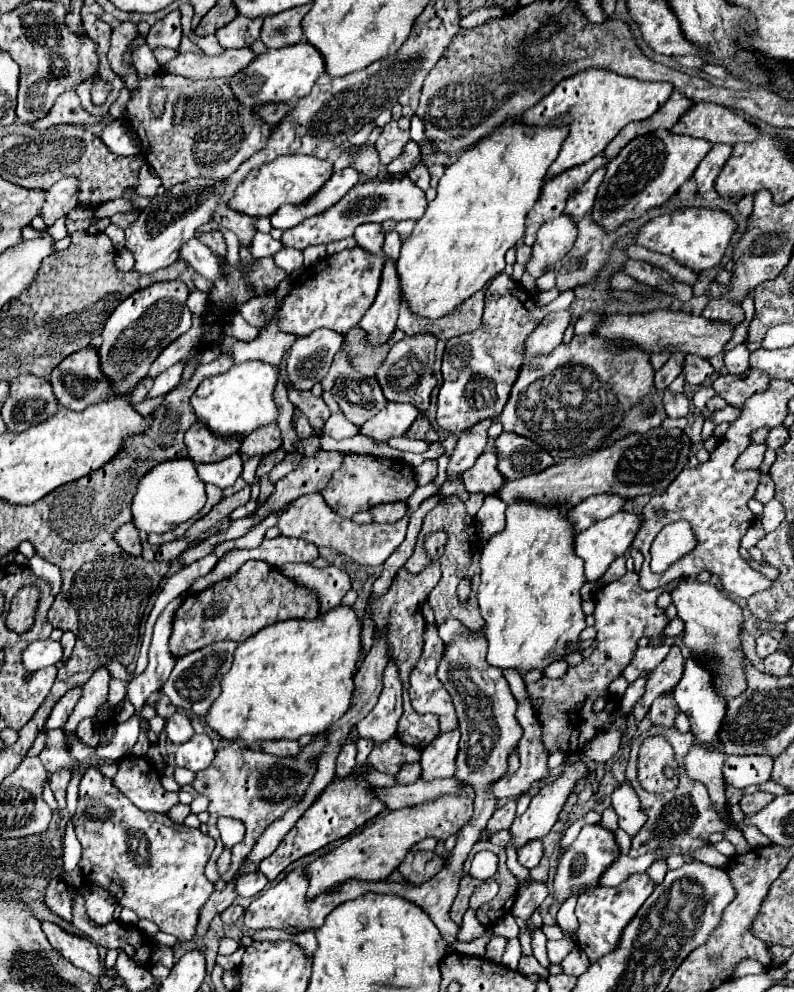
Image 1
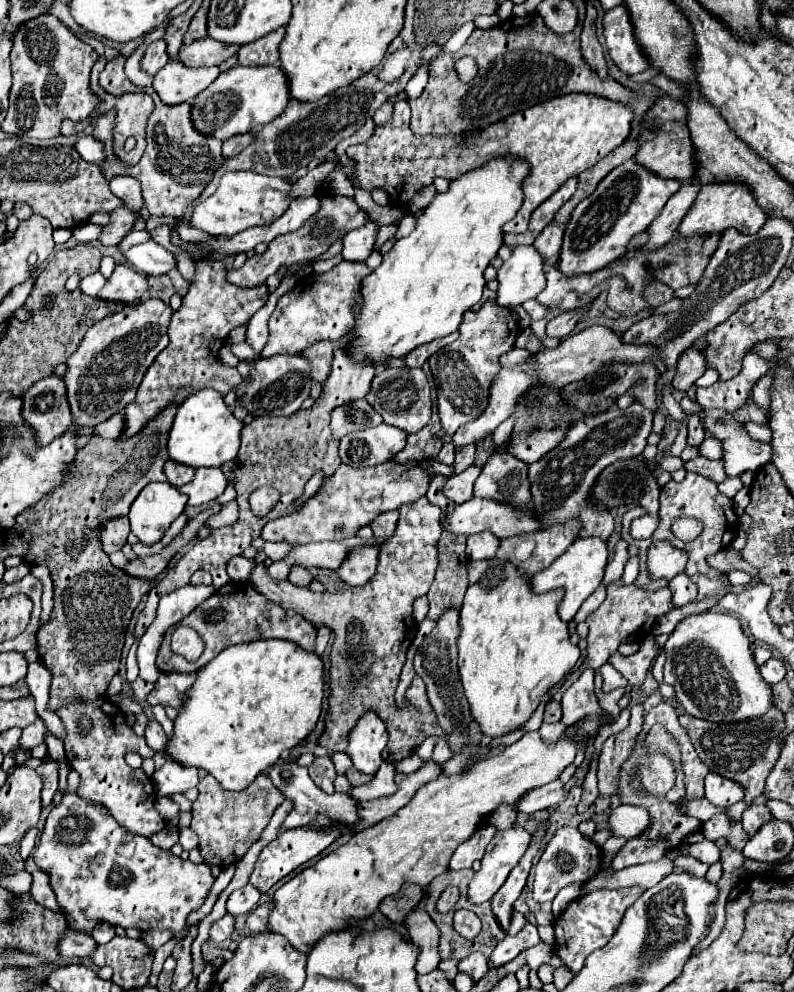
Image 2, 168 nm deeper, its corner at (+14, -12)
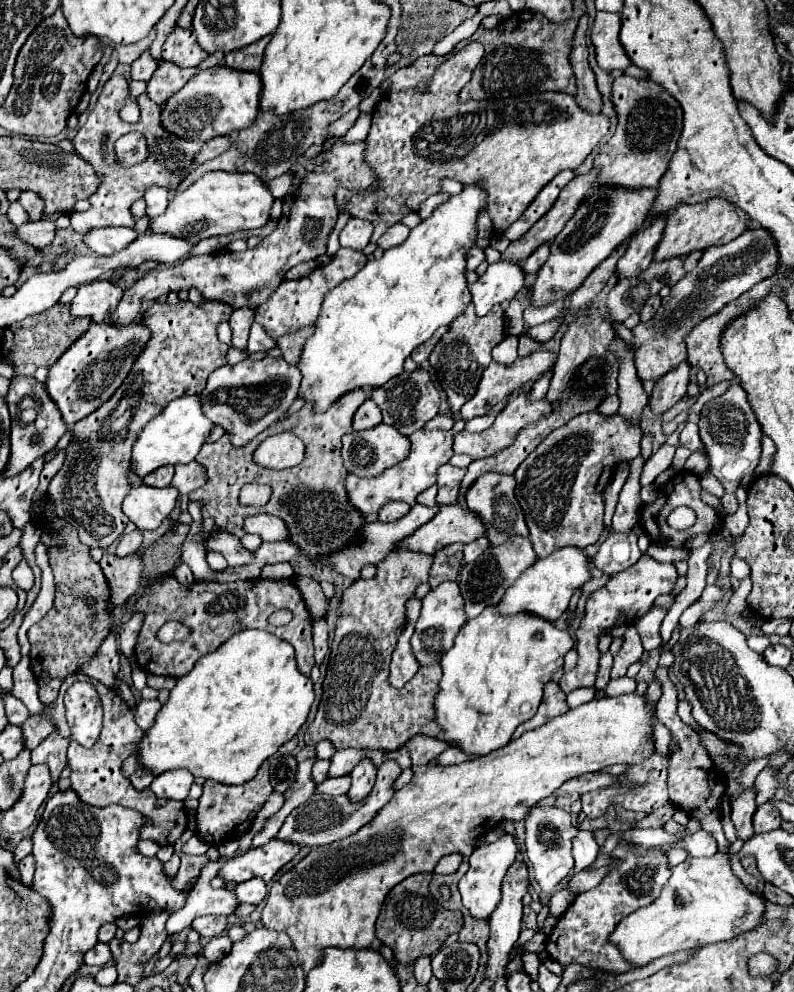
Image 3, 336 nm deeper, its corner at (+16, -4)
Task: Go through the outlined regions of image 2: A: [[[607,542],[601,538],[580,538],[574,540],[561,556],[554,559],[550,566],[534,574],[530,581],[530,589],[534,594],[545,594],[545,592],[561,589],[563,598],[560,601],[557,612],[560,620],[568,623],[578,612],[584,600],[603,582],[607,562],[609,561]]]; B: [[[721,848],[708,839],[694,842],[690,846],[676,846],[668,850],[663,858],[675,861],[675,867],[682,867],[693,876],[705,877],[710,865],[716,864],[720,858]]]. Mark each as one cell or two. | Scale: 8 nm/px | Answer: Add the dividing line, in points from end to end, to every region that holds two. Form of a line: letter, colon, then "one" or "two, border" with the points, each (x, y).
A: one
B: two, border (675, 861), (680, 856), (688, 856), (709, 865)

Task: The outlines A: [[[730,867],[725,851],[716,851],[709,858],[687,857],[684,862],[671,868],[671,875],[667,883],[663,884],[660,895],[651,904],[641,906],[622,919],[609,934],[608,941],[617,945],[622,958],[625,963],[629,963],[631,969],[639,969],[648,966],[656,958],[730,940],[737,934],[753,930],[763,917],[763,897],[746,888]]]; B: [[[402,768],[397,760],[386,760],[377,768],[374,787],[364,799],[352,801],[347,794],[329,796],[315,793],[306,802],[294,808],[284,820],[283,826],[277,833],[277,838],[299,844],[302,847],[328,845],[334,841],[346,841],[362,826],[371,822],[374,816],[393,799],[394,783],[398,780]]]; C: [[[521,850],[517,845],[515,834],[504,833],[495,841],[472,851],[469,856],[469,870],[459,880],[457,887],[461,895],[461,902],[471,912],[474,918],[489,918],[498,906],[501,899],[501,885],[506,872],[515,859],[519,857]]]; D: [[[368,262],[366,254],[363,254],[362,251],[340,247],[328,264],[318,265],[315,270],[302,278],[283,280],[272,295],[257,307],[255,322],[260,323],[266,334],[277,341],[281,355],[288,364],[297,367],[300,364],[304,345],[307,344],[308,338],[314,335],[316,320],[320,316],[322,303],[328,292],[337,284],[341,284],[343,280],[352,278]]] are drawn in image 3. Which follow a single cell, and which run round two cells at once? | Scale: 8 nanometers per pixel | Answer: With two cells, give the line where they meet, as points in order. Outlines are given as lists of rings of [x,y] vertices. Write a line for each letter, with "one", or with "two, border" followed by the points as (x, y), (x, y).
A: one
B: one
C: one
D: two, border (314, 327), (312, 325), (304, 326), (295, 332), (282, 335), (277, 341)

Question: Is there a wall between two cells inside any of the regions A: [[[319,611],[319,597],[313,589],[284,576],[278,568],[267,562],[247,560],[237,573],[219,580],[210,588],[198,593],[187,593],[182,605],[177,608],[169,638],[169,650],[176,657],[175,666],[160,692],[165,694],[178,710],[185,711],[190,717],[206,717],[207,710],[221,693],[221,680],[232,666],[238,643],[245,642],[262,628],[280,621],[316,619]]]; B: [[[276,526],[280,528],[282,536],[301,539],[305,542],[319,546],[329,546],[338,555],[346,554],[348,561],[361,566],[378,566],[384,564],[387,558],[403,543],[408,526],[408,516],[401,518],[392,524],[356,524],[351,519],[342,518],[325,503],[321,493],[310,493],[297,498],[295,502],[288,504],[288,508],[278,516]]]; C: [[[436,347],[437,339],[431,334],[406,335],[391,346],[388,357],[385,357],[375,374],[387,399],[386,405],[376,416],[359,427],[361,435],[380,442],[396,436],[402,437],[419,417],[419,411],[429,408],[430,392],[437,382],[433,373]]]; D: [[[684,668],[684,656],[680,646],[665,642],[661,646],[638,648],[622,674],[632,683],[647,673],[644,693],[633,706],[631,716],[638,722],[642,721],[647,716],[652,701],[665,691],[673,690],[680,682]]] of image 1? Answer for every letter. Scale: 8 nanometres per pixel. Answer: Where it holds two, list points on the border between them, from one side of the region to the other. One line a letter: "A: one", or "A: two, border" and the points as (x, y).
A: two, border (237, 643), (231, 639), (221, 639), (208, 643), (183, 656), (176, 657)
B: one
C: two, border (387, 401), (399, 400), (401, 402), (408, 402), (419, 410)
D: two, border (671, 645), (665, 658), (646, 672)

